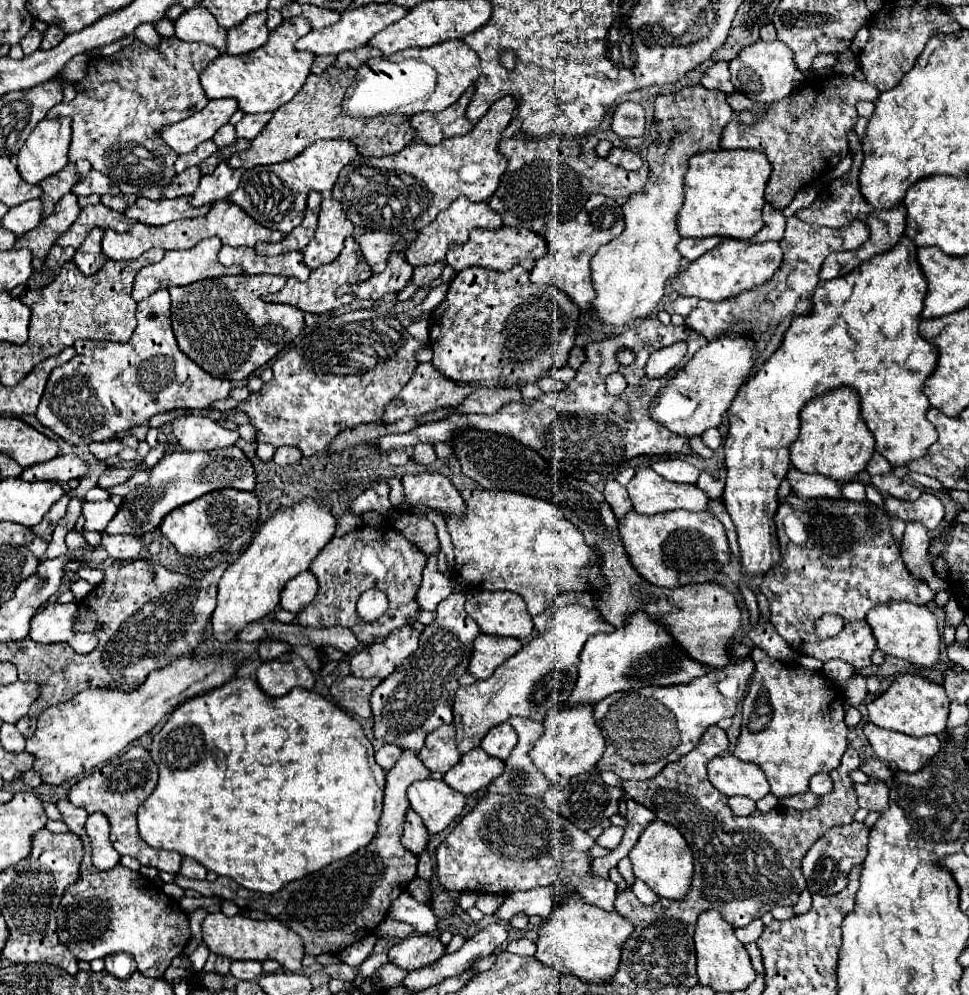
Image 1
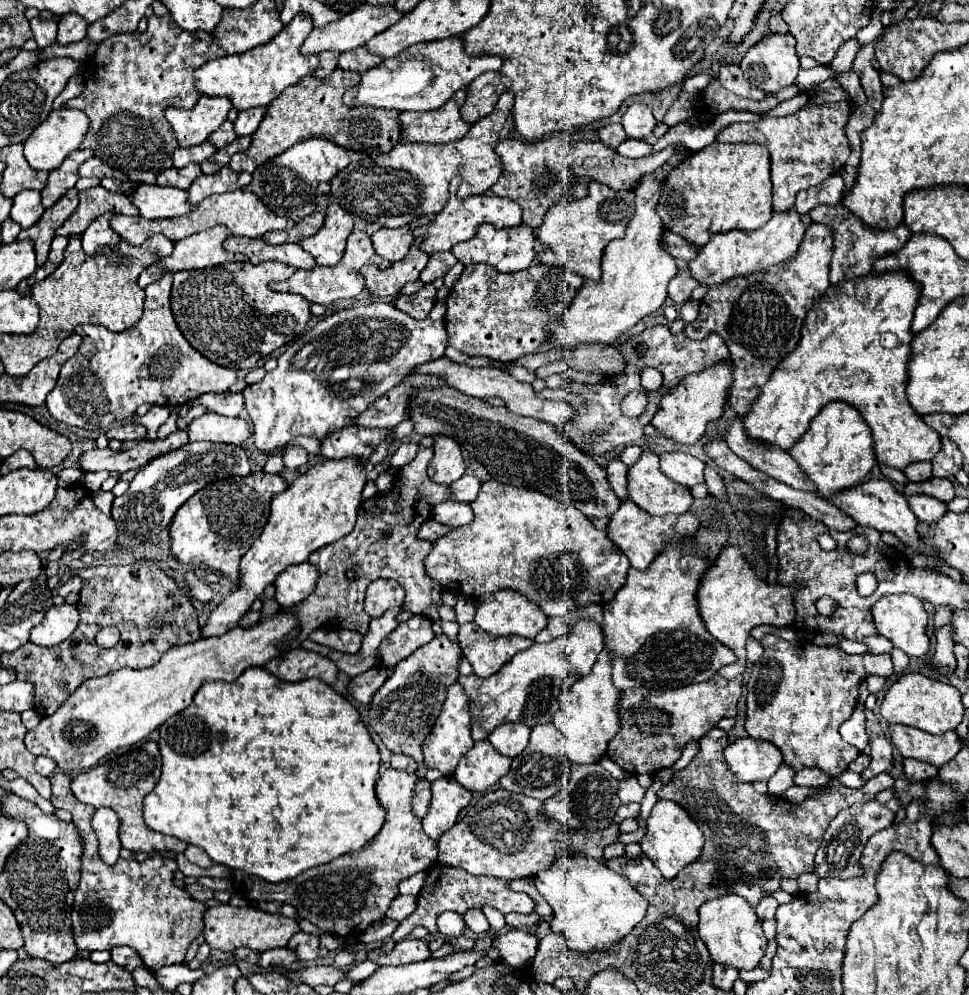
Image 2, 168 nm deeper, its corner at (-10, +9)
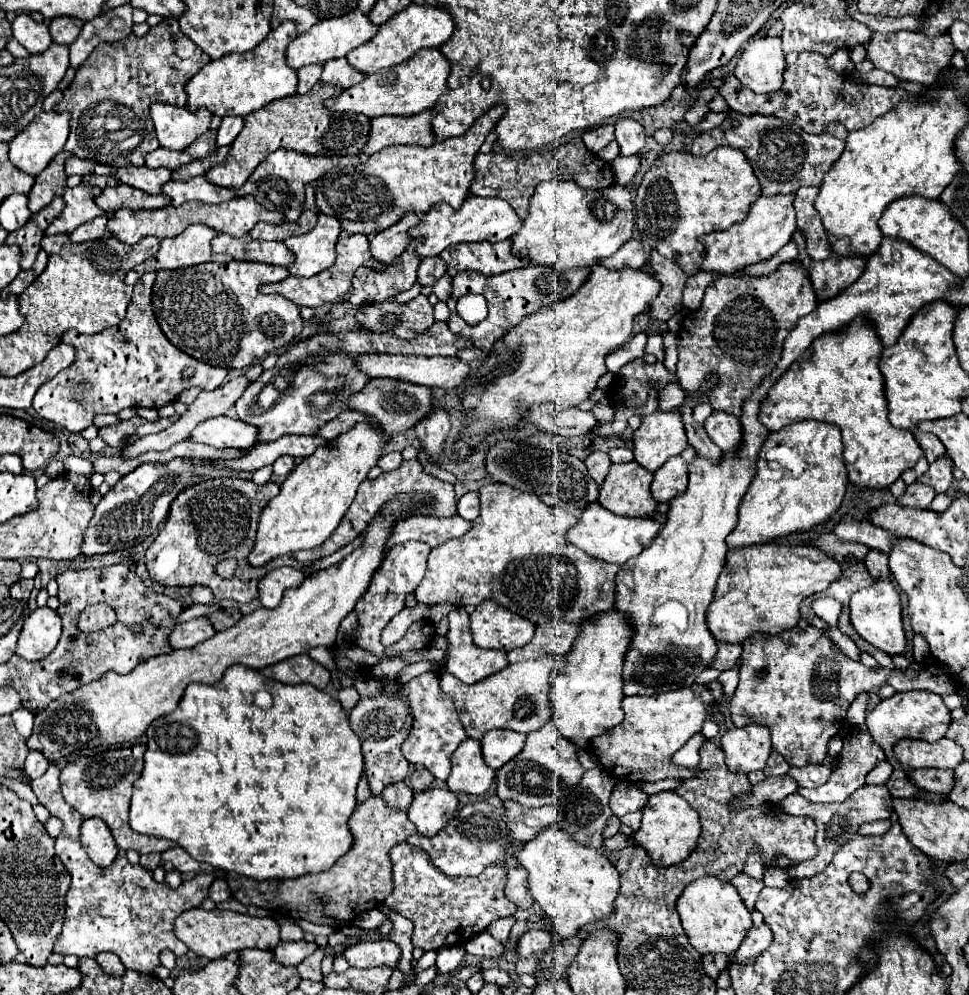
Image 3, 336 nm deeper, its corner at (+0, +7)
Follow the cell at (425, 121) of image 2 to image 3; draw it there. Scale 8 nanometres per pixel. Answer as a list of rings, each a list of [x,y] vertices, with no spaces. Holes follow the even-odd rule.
[[[427,109],[413,117],[375,117],[371,119],[371,131],[369,141],[365,149],[359,151],[359,155],[373,155],[381,151],[383,147],[391,145],[419,145],[429,147],[435,137],[431,131],[433,111]]]

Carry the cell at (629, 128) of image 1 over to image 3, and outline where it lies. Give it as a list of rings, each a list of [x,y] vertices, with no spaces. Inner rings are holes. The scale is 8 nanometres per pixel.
[[[617,119],[615,141],[619,143],[619,155],[637,155],[645,147],[643,127],[635,119]]]

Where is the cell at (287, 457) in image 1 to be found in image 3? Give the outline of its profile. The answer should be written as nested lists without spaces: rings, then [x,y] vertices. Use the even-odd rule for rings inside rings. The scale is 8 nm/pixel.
[[[279,457],[275,463],[273,463],[273,471],[275,475],[289,475],[295,467],[295,459],[293,457]]]

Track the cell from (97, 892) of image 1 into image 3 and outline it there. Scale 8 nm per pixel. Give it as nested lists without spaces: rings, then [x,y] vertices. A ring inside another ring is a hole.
[[[49,765],[47,773],[41,779],[33,779],[31,781],[31,789],[35,791],[39,803],[51,815],[55,815],[55,817],[59,817],[63,821],[63,831],[61,831],[61,835],[55,841],[55,851],[57,851],[59,859],[63,861],[63,865],[67,867],[67,871],[71,873],[71,877],[73,877],[71,889],[69,889],[69,893],[65,897],[67,899],[65,925],[63,925],[63,931],[61,931],[53,951],[59,953],[59,955],[75,955],[75,957],[95,957],[101,951],[109,951],[109,953],[115,953],[127,969],[133,969],[133,971],[139,971],[139,973],[153,973],[153,969],[161,965],[159,963],[159,953],[163,949],[171,949],[177,957],[183,957],[189,949],[187,949],[187,945],[183,945],[175,937],[173,921],[183,911],[193,909],[195,905],[201,905],[207,899],[207,891],[209,891],[209,885],[215,879],[213,877],[215,871],[211,871],[211,873],[197,873],[191,881],[183,881],[181,887],[171,889],[165,883],[159,885],[157,881],[153,881],[153,873],[147,871],[145,867],[131,865],[123,853],[113,861],[111,867],[101,869],[87,857],[87,853],[81,847],[79,827],[83,823],[83,817],[71,805],[67,805],[63,795],[61,795],[61,789],[59,789],[59,767],[57,765]]]

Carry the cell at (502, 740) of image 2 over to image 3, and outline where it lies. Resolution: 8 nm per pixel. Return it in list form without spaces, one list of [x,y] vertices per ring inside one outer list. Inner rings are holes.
[[[507,729],[487,731],[485,737],[481,739],[483,759],[495,771],[501,769],[501,765],[509,763],[517,753],[521,753],[523,745],[525,745],[525,735]]]

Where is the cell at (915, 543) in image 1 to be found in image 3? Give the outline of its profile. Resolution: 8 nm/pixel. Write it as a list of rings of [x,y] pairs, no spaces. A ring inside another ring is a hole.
[[[913,483],[907,487],[905,495],[897,501],[899,505],[909,505],[909,507],[921,507],[927,509],[931,505],[935,497],[935,489],[931,489],[931,485],[923,485],[923,483]]]

